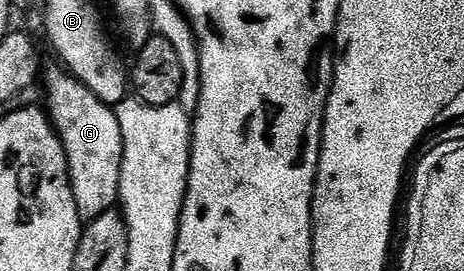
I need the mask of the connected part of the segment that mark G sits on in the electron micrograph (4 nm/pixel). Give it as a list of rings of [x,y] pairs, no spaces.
[[[58,69],[45,74],[45,109],[65,148],[67,171],[79,217],[90,220],[112,209],[119,200],[123,152],[121,126],[112,107],[93,96],[93,92],[89,92],[89,88],[68,74],[66,69]]]

